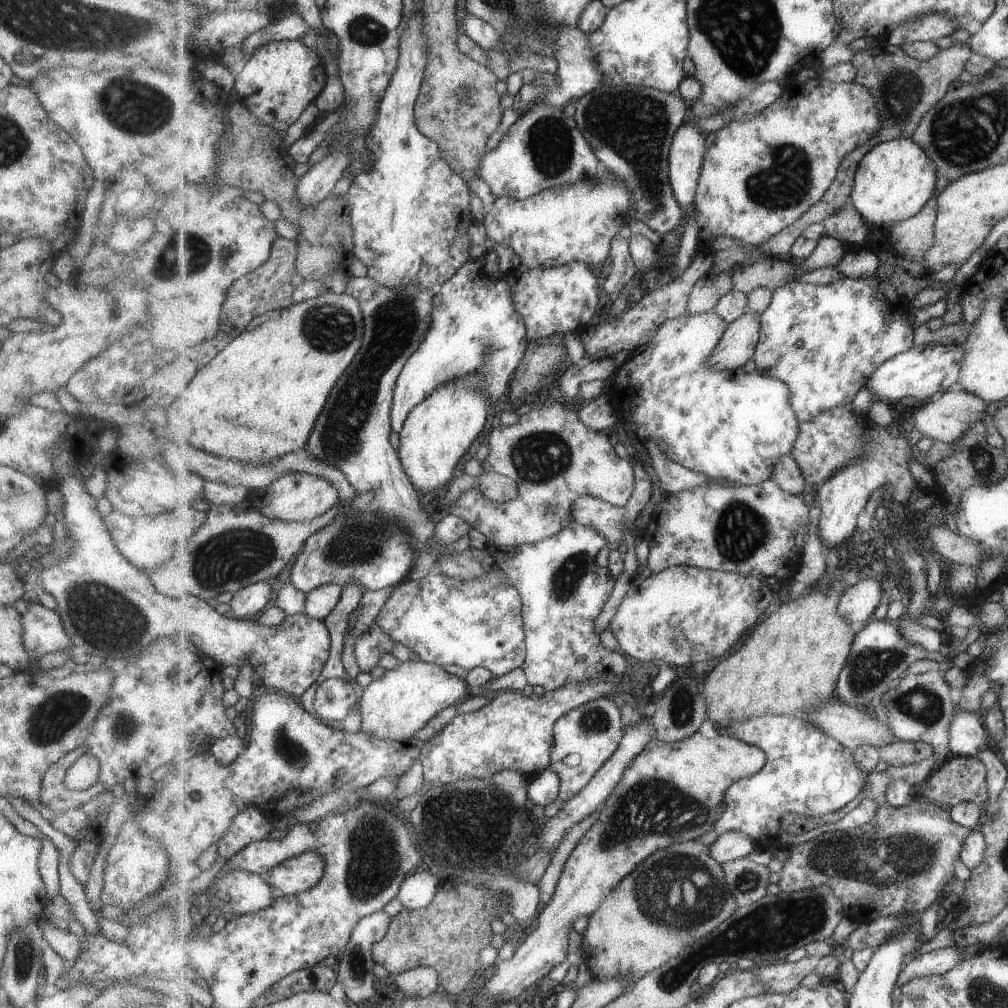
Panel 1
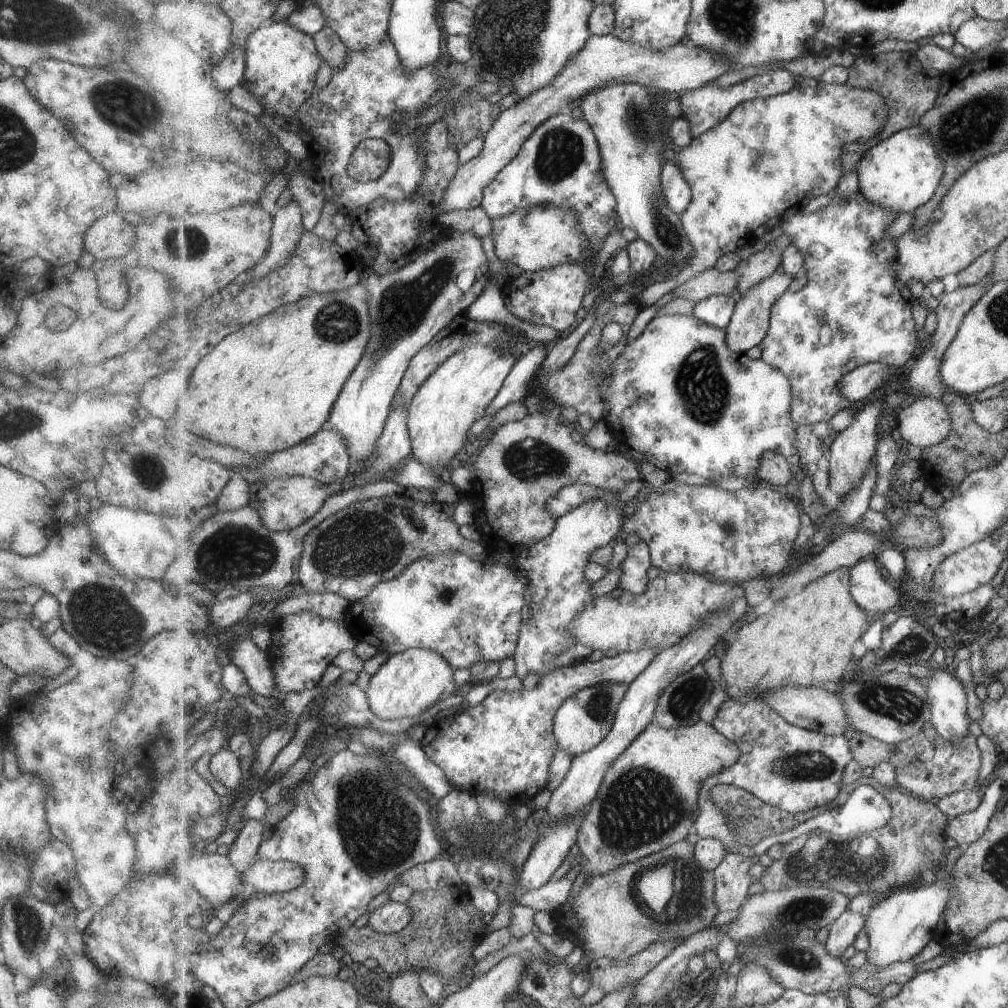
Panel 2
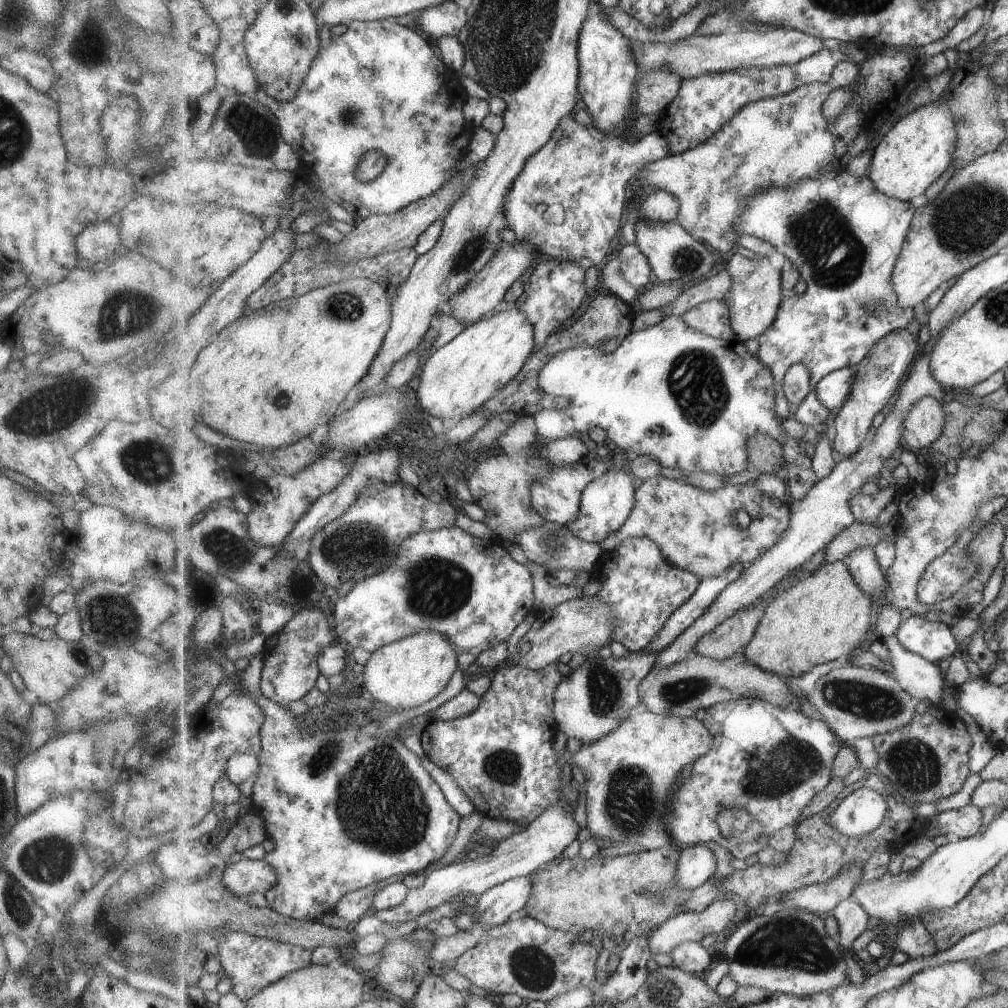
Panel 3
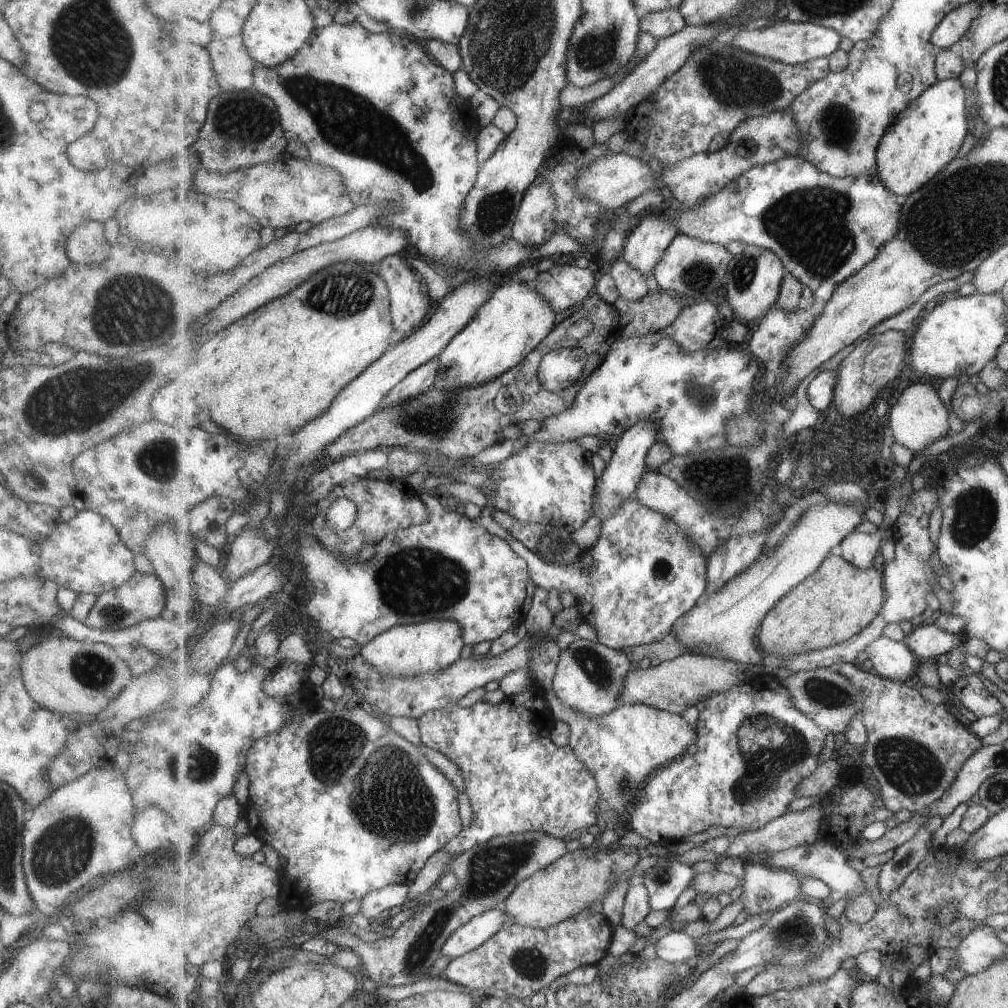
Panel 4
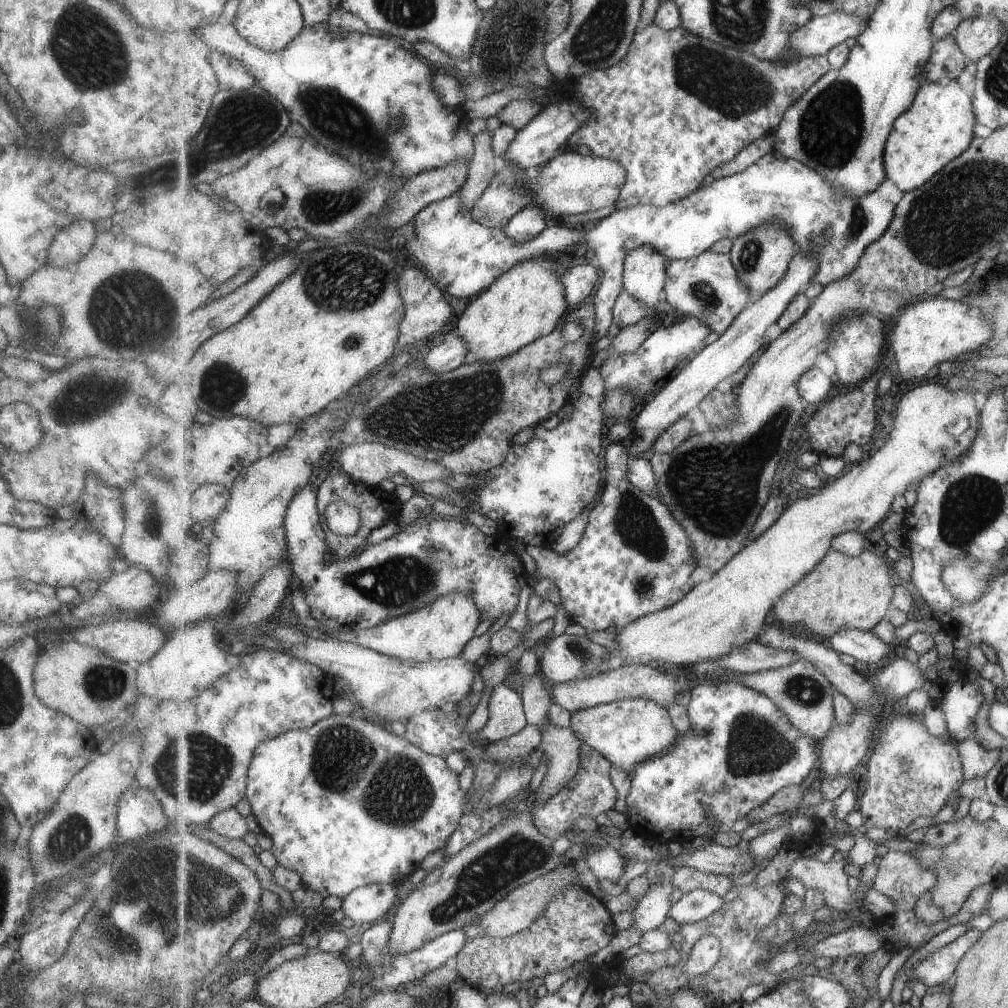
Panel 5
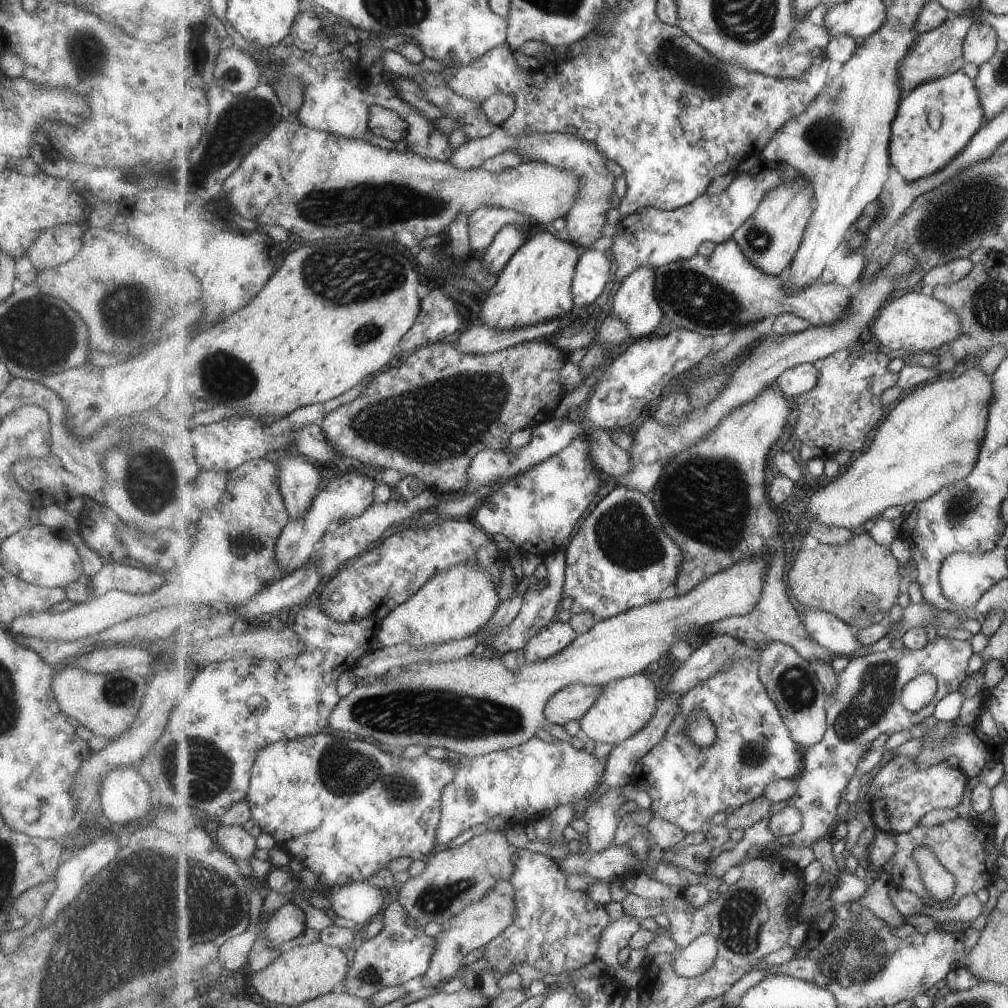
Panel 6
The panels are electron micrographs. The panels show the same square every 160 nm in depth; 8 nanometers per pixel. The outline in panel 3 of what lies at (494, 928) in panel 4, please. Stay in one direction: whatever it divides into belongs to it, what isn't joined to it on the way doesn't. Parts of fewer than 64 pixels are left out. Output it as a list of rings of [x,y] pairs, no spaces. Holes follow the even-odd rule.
[[[531,875],[515,877],[494,886],[480,896],[472,917],[490,927],[506,923],[516,917],[518,910],[526,908],[533,886]]]

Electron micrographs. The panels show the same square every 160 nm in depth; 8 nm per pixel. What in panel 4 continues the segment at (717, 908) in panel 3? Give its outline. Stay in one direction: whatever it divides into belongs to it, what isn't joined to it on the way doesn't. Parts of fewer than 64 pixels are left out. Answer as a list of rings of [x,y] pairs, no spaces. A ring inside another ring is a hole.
[[[759,863],[745,868],[739,896],[747,917],[770,915],[801,896],[801,880],[787,871],[777,871]]]

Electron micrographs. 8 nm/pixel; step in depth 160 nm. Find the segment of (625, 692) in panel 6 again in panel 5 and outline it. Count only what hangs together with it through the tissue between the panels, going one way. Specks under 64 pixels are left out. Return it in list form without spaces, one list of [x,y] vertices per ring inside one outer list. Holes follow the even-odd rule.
[[[636,698],[576,710],[571,714],[568,728],[574,730],[583,744],[598,750],[615,768],[626,772],[629,778],[639,765],[671,750],[681,734],[673,726],[665,707],[649,699]]]

